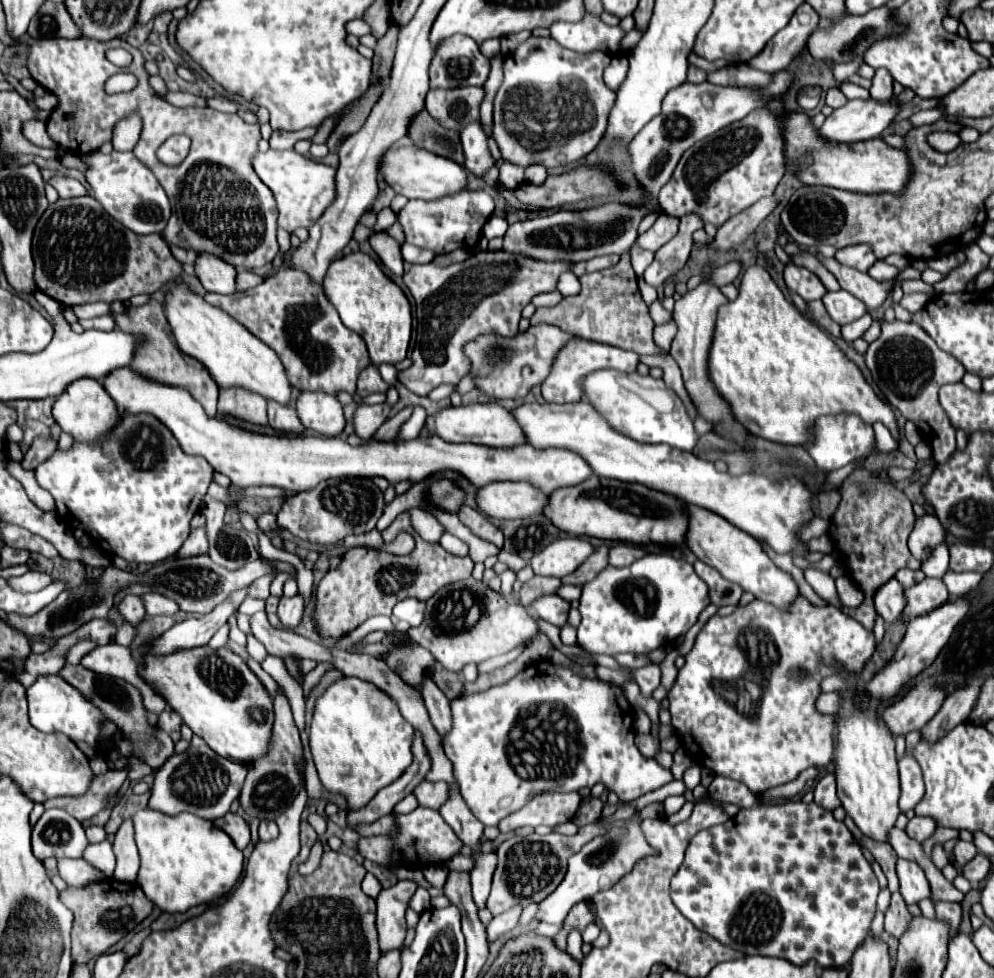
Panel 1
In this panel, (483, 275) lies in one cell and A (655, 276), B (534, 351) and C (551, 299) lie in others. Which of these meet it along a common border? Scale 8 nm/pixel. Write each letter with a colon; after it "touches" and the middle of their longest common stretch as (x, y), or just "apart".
A: apart
B: touches (480, 336)
C: touches (541, 293)

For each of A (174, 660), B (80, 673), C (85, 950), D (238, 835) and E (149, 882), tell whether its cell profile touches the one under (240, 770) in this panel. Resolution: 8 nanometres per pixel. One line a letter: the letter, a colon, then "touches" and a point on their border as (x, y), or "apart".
A: touches (224, 757)
B: touches (166, 760)
C: apart
D: touches (221, 817)
E: touches (179, 813)

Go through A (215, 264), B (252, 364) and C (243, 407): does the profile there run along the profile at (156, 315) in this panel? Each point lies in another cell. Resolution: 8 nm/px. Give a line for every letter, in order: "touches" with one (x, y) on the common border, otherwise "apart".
A: apart
B: touches (187, 353)
C: touches (217, 403)

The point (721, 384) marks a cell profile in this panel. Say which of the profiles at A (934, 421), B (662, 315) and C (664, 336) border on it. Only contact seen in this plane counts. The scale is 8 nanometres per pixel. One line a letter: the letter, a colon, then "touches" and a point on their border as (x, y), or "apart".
A: touches (888, 403)
B: apart
C: apart

